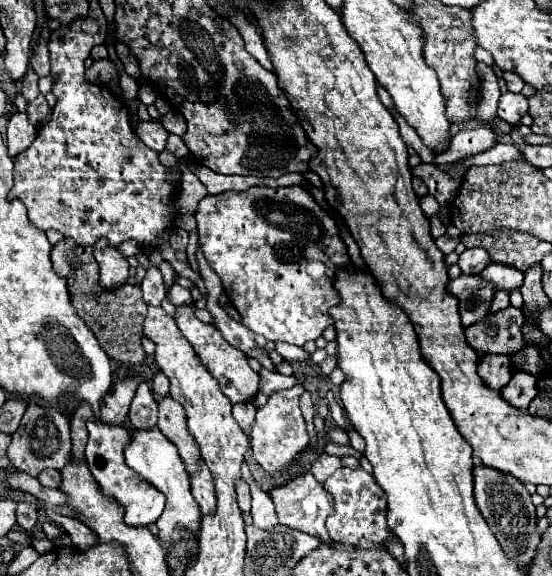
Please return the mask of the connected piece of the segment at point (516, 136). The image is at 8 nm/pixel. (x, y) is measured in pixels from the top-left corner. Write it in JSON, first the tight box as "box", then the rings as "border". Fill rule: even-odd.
{"box":[509,123,533,149],"border":[[[519,123],[519,125],[513,125],[511,127],[511,133],[509,133],[509,137],[511,137],[511,141],[513,141],[513,145],[519,149],[519,147],[523,147],[523,145],[527,145],[527,141],[525,141],[525,137],[529,137],[533,131],[531,131],[531,127],[527,127],[527,125],[523,125],[523,123]]]}

